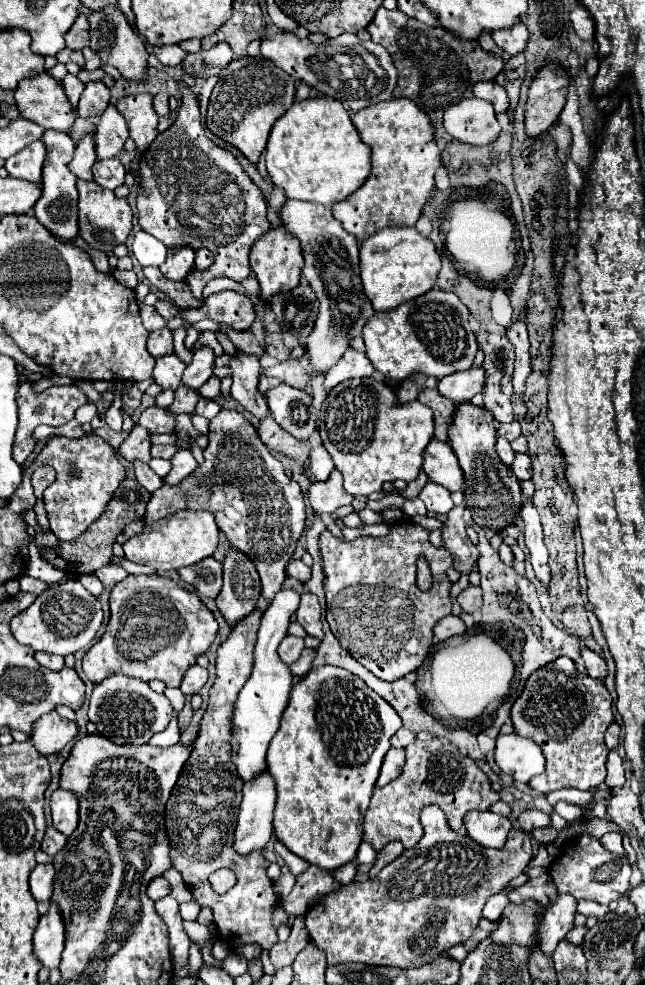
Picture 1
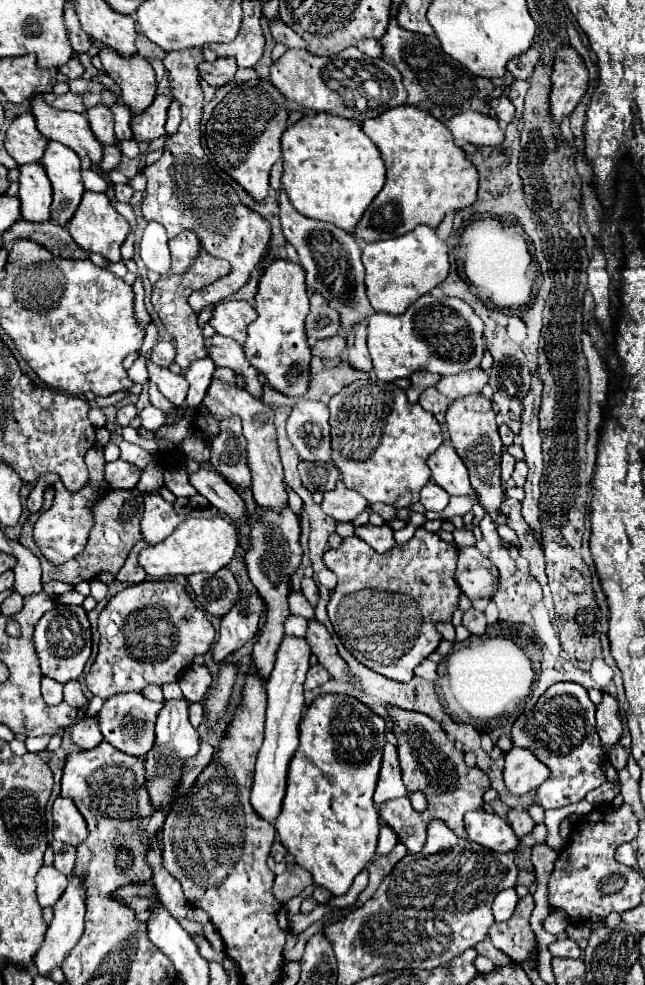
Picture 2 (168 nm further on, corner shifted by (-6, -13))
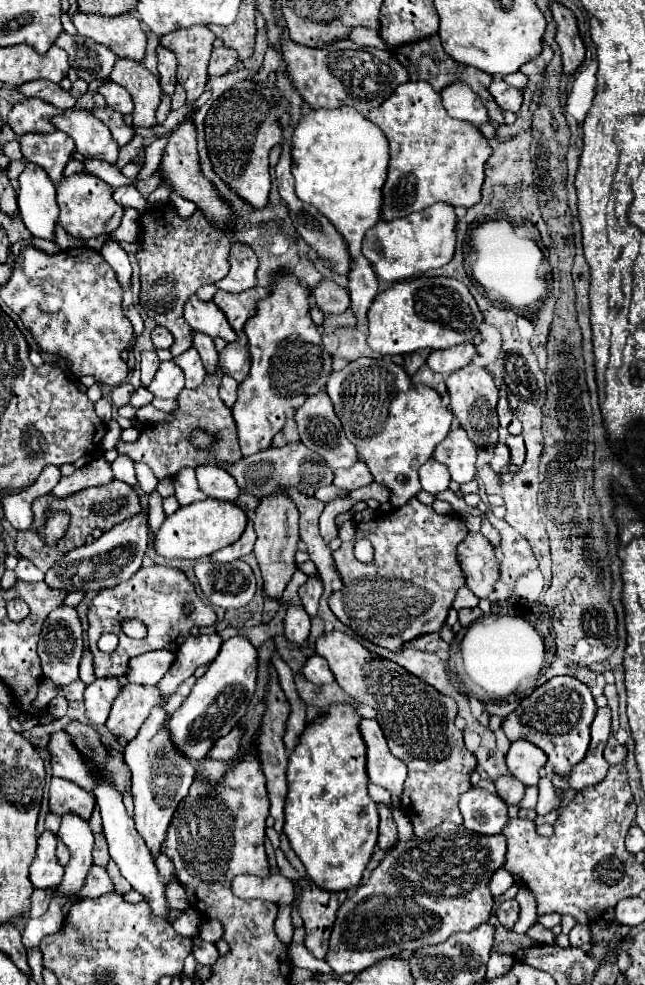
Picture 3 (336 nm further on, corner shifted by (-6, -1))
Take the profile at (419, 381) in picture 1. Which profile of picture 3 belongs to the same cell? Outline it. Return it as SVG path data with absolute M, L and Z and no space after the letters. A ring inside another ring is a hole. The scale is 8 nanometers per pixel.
M423 349L423 351L417 351L417 353L405 355L405 371L407 371L407 375L415 375L417 369L427 363L429 353L431 353L429 349Z

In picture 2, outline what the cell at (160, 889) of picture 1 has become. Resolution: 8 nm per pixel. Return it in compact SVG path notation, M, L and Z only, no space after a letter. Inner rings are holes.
M151 883L125 885L117 889L113 897L115 901L129 905L129 909L133 909L135 913L140 913L148 910L155 902L155 887Z

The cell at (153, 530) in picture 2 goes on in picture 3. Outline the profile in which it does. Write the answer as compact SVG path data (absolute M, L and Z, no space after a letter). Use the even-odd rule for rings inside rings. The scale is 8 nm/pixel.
M141 511L125 519L125 523L115 525L109 533L103 533L91 545L83 545L69 551L69 555L65 555L61 561L57 561L57 565L53 565L45 573L47 585L53 585L53 589L65 589L65 591L101 591L127 581L131 575L137 573L137 569L141 567L143 555L147 551L147 543L149 543L147 523L149 523L149 513Z

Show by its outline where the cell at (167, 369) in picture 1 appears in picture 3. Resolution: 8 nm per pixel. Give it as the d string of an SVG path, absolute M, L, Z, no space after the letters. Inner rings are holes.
M173 361L159 363L159 369L149 385L149 391L159 399L177 399L183 389L183 373Z

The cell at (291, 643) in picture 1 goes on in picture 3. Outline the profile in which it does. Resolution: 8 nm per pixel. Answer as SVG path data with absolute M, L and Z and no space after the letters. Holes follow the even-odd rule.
M289 607L285 615L283 635L293 647L303 647L309 639L309 615L301 607Z

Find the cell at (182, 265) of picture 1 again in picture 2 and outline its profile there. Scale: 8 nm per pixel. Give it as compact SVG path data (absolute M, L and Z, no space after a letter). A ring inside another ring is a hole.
M185 229L185 233L179 233L177 237L173 237L169 241L169 249L171 249L171 269L175 273L183 273L189 269L189 265L193 265L193 259L197 257L197 249L199 249L199 241L197 241L197 233L189 233Z

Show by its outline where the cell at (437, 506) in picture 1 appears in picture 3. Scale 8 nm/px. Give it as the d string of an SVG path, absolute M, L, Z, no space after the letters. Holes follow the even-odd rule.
M429 459L425 465L421 465L419 479L421 479L423 491L427 491L431 495L437 495L441 491L447 491L449 481L451 481L449 471L439 461L433 461L433 459Z

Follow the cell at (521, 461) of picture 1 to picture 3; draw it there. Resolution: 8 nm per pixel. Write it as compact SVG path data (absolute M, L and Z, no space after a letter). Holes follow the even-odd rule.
M507 437L507 447L511 449L511 463L521 467L525 463L525 445L523 445L523 437Z

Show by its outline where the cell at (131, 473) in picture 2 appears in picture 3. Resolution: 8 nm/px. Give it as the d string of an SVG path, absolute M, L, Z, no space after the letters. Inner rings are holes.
M99 457L95 461L89 461L85 467L77 469L73 475L61 477L61 481L51 489L51 495L57 495L57 497L73 495L73 493L83 491L87 487L107 485L113 479L115 477L113 477L113 471L111 471L111 463L105 461L105 457Z

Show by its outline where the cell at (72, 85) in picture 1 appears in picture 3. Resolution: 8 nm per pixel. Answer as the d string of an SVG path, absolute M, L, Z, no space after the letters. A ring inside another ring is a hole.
M43 79L29 81L29 83L25 83L25 85L17 87L17 89L25 97L43 99L43 101L59 107L59 109L71 109L71 107L75 107L75 97L69 91L61 89L57 83L51 83L51 81L43 81Z

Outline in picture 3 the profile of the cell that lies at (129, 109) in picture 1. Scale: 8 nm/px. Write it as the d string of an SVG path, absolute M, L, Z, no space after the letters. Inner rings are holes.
M161 47L157 49L157 55L159 55L159 81L161 81L161 89L163 89L163 95L173 95L175 91L175 85L177 85L177 79L175 79L175 73L177 73L177 63L175 63L175 57L173 53L169 53L169 49Z

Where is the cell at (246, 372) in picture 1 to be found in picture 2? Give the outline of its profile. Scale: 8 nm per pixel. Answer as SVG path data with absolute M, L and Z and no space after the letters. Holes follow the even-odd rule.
M215 335L215 337L205 339L205 341L207 341L205 345L209 349L209 359L213 359L215 365L239 371L245 377L245 383L247 383L245 389L249 393L253 393L253 397L263 395L263 383L259 381L259 373L245 359L245 353L243 353L239 343L231 341L229 337L221 337L221 335Z

